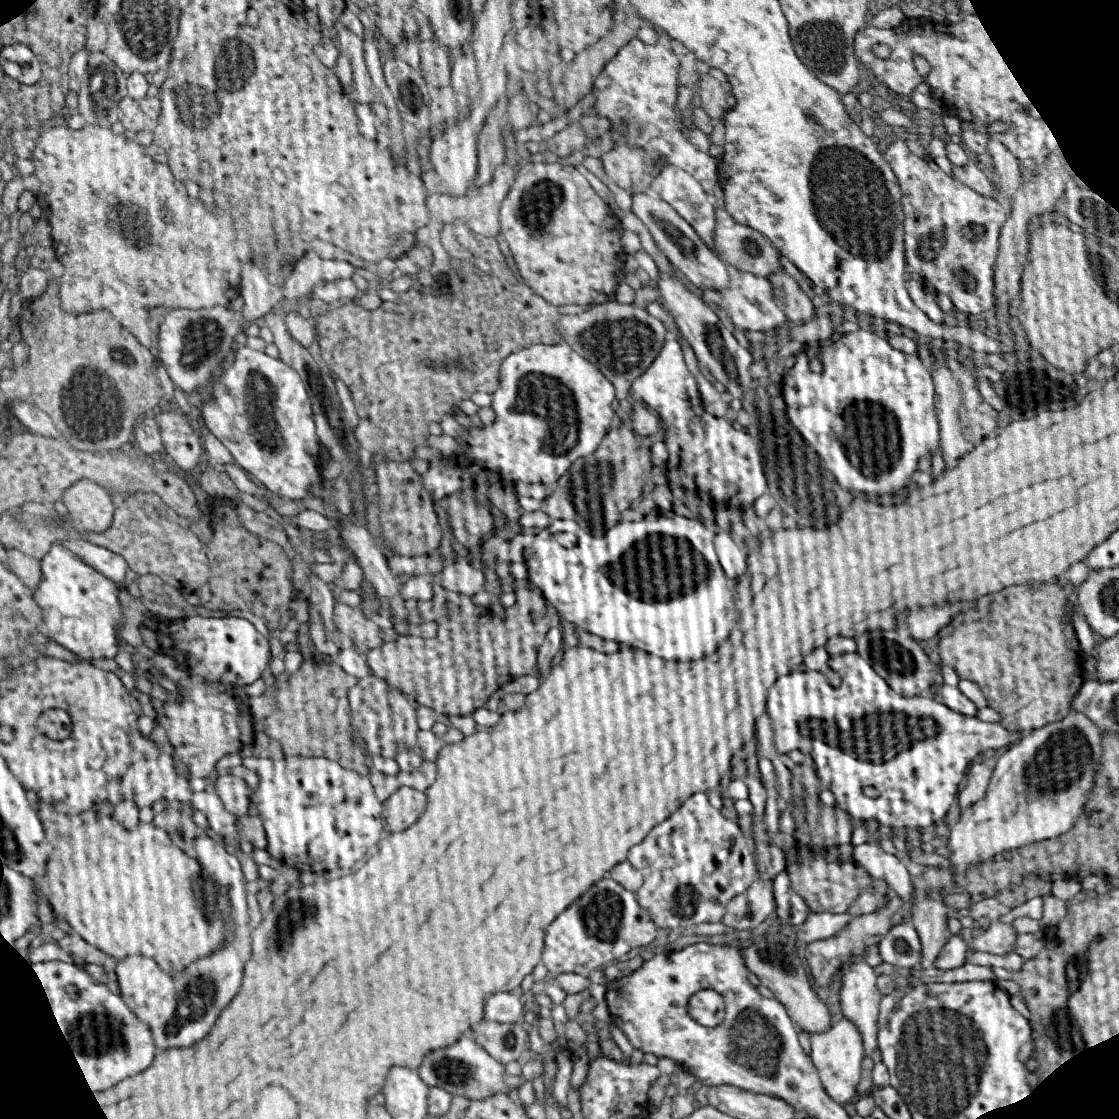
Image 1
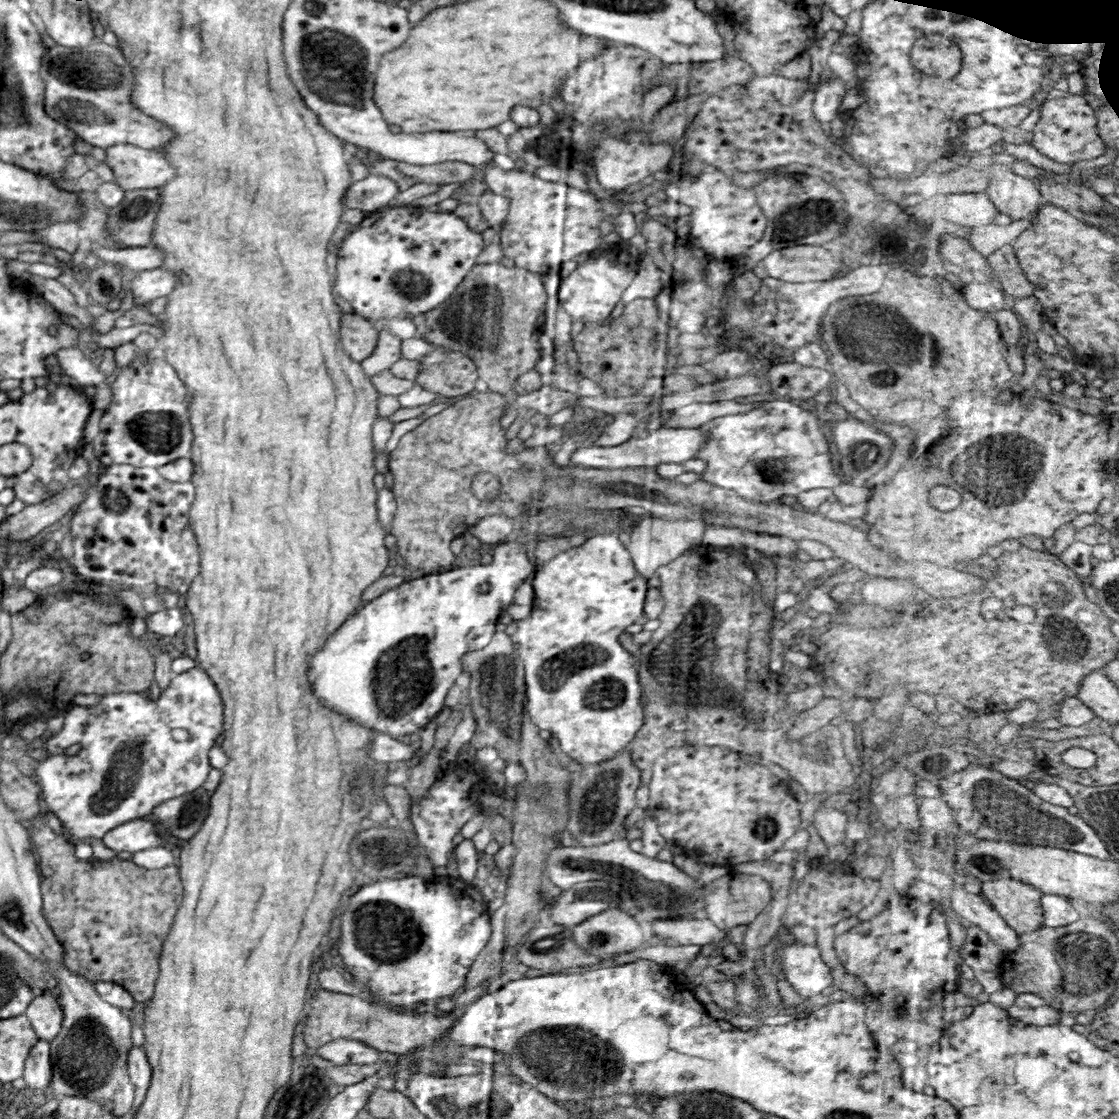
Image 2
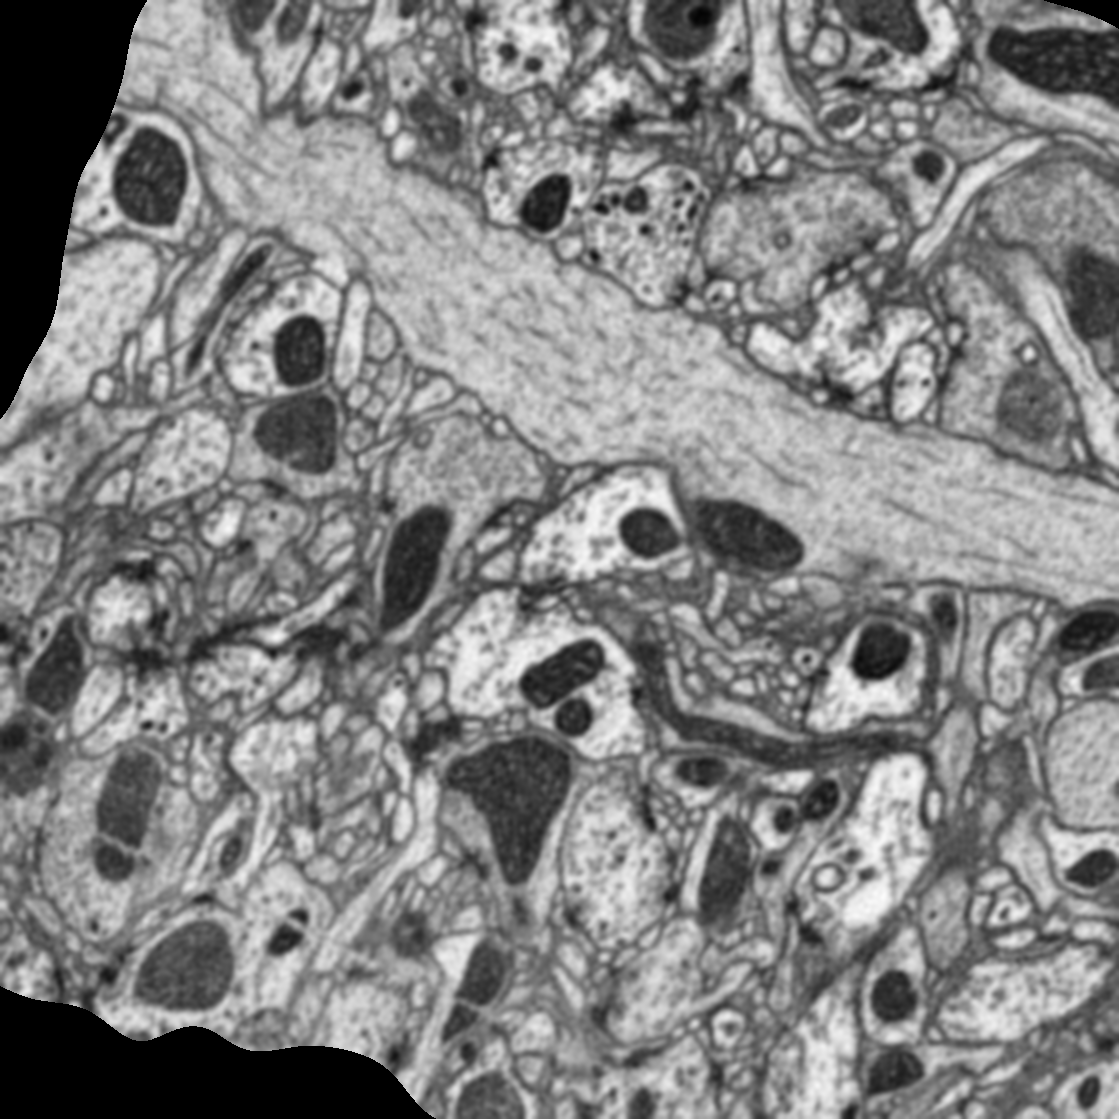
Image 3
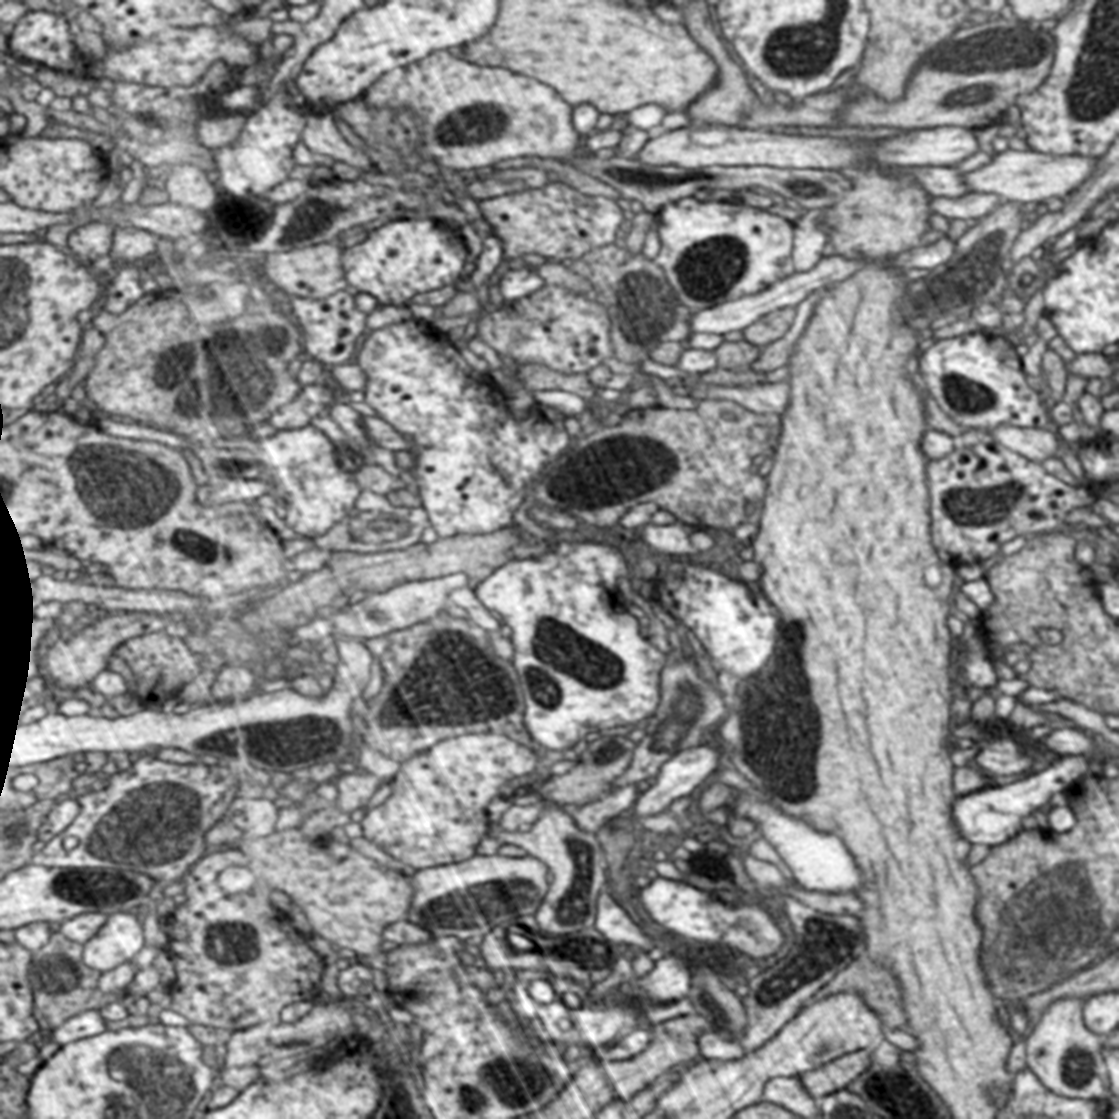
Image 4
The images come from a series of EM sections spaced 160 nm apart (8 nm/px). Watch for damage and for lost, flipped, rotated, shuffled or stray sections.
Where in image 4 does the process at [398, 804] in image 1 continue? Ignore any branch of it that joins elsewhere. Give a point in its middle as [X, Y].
[772, 327]

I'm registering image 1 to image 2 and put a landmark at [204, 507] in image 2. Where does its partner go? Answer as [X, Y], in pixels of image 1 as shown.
[636, 830]

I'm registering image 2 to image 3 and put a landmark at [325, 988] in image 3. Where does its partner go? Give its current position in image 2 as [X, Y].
[956, 603]

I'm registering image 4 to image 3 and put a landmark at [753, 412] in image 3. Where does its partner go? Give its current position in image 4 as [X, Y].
[894, 688]

